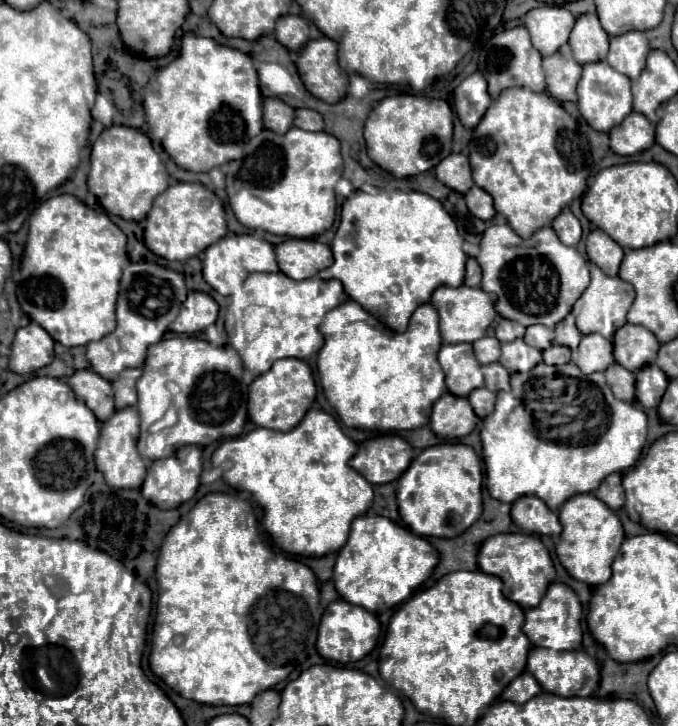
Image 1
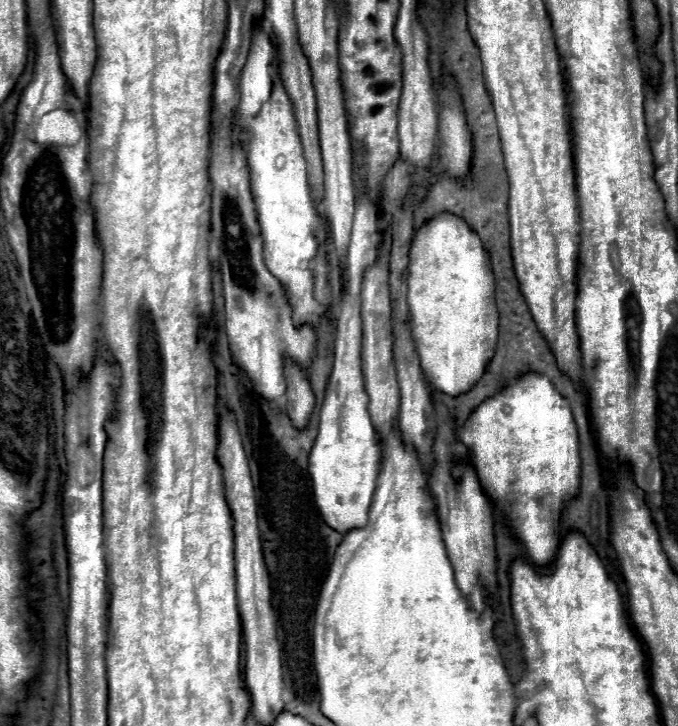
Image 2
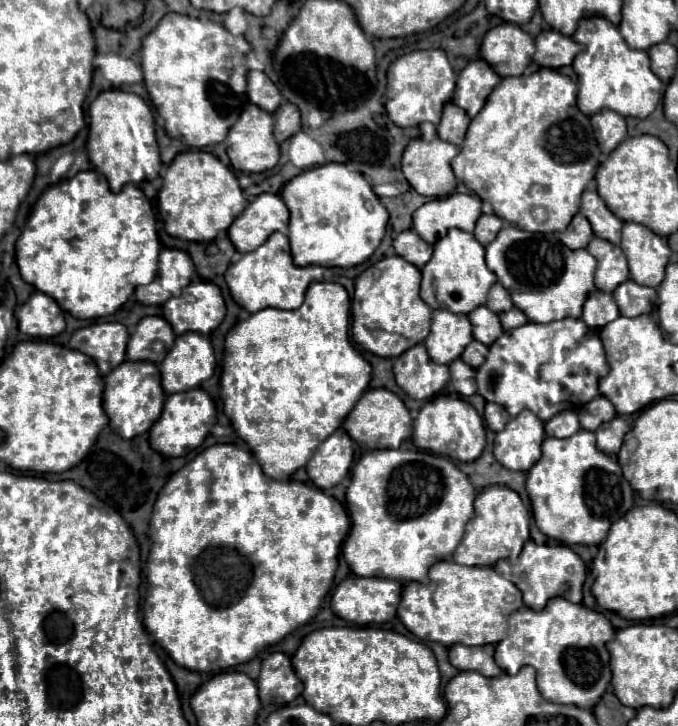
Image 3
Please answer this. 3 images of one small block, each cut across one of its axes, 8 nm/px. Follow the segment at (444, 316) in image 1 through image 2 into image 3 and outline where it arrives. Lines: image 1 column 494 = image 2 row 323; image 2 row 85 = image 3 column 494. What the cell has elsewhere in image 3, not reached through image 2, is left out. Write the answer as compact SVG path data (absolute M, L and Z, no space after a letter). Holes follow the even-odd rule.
M452 228L440 242L436 242L430 262L422 268L420 296L430 308L444 306L456 314L468 314L486 304L488 290L494 282L496 274L492 274L484 262L484 246L474 238L474 234Z

